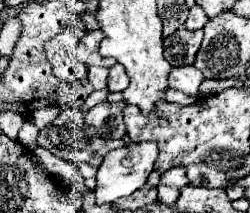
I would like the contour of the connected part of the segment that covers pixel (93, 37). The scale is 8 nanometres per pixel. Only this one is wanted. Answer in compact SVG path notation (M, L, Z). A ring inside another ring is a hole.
M90 30L88 36L84 36L77 44L75 58L87 66L112 67L116 60L112 57L102 57L98 52L102 38L104 38L104 34L100 30Z

